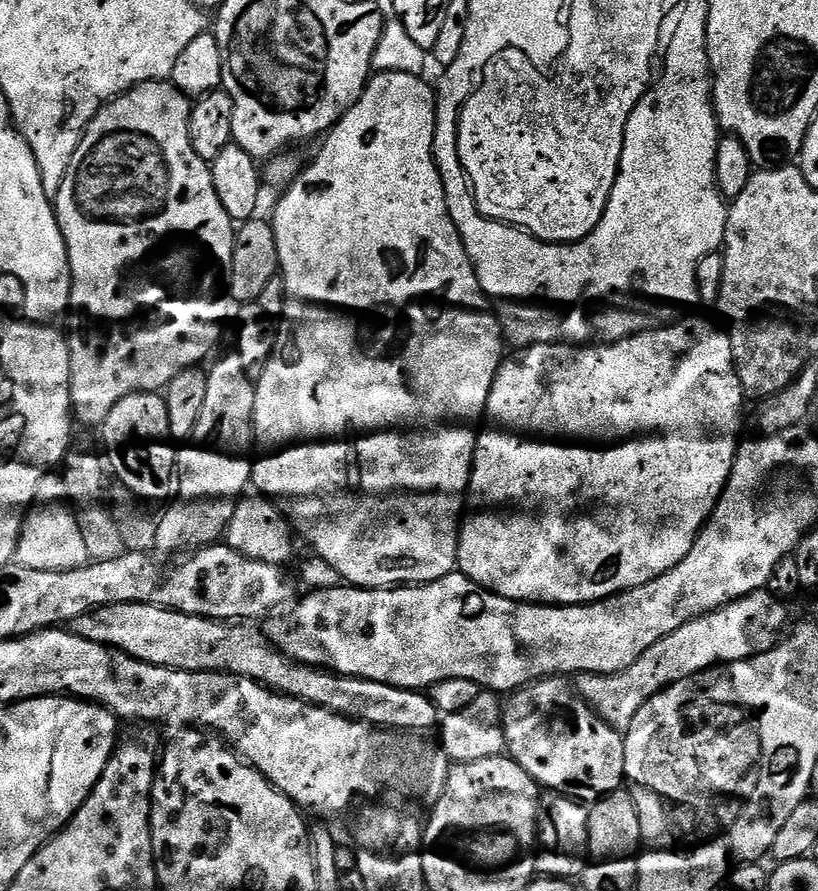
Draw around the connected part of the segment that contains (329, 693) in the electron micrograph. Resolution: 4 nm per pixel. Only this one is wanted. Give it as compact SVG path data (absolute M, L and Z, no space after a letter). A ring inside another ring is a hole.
M111 604L77 617L71 621L70 631L154 666L187 672L233 672L236 676L257 680L273 692L293 696L330 710L335 716L359 720L380 730L399 730L404 734L424 732L427 728L435 729L442 716L427 691L386 686L366 678L343 676L326 668L297 664L289 656L283 656L259 627L248 622L191 616L162 608L159 604Z

